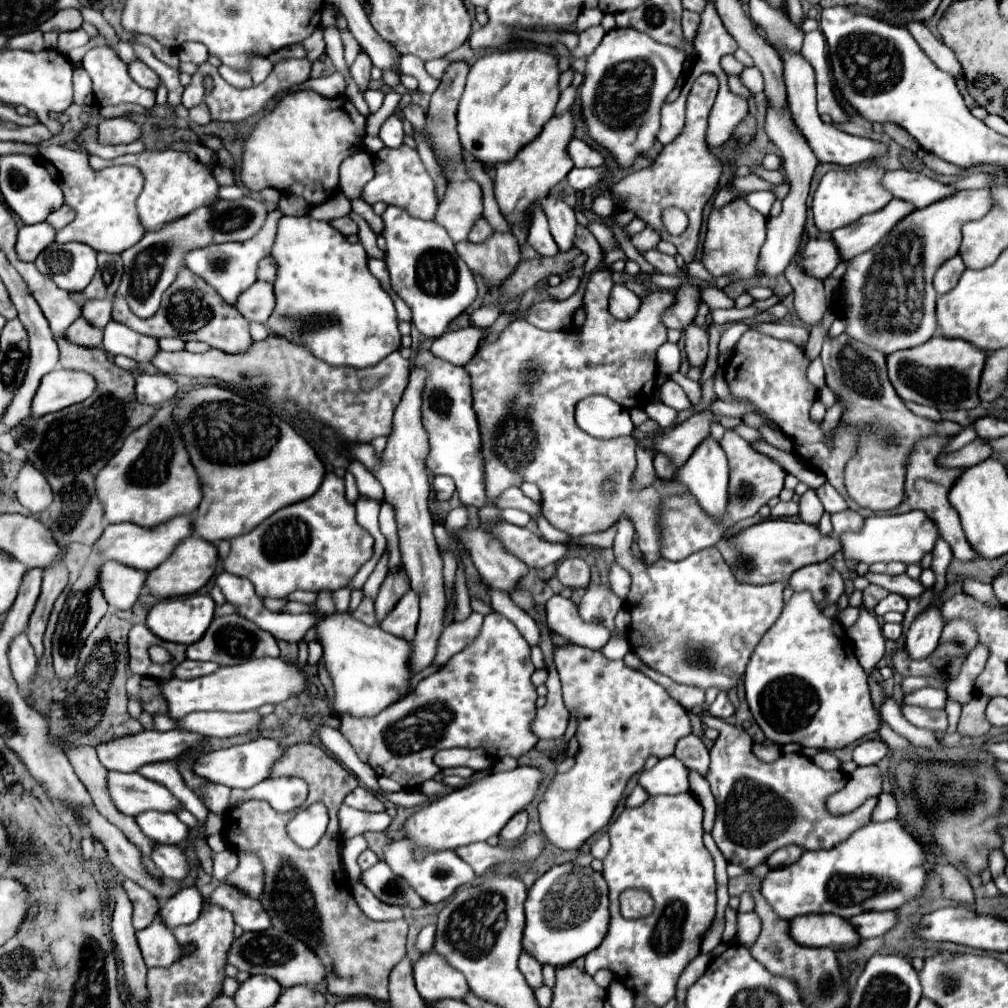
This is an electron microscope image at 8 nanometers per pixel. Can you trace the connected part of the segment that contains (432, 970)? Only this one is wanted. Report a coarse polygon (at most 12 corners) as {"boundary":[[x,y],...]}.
{"boundary":[[436,954],[418,958],[416,990],[430,1006],[464,1000],[464,976]]}

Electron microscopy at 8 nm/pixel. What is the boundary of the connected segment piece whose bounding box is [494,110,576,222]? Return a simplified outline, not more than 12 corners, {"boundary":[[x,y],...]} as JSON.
{"boundary":[[572,110],[516,158],[496,164],[494,194],[510,222],[574,168]]}

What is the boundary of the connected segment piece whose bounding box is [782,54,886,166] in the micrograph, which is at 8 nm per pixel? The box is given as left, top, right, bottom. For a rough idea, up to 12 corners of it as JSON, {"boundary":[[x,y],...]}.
{"boundary":[[784,54],[792,118],[818,162],[840,166],[882,156],[886,146],[820,120],[814,70]]}

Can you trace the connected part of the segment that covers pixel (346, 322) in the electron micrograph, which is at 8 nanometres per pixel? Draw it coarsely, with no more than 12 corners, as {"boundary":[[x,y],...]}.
{"boundary":[[282,216],[268,328],[322,362],[400,348],[362,244]]}

